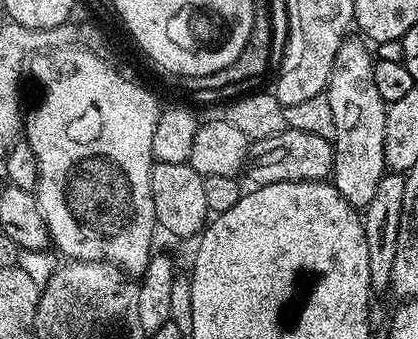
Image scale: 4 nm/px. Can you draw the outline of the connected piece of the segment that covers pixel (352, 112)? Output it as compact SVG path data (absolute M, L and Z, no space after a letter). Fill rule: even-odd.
M348 36L333 56L333 68L327 81L326 95L333 111L335 136L335 169L333 184L350 206L365 208L381 184L387 170L385 160L385 120L388 103L381 100L373 80L376 59L367 51L368 43L362 37Z

